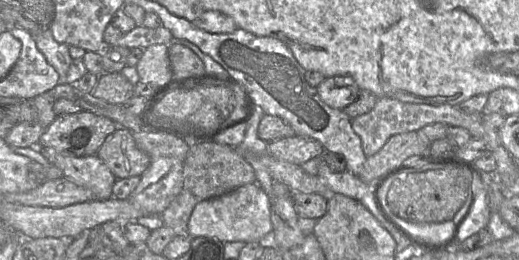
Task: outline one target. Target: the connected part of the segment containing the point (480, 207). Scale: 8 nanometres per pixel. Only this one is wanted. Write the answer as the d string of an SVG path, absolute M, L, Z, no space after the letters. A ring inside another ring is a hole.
M481 181L480 188L476 188L472 204L462 222L458 225L454 241L462 242L488 225L490 209L487 192Z

